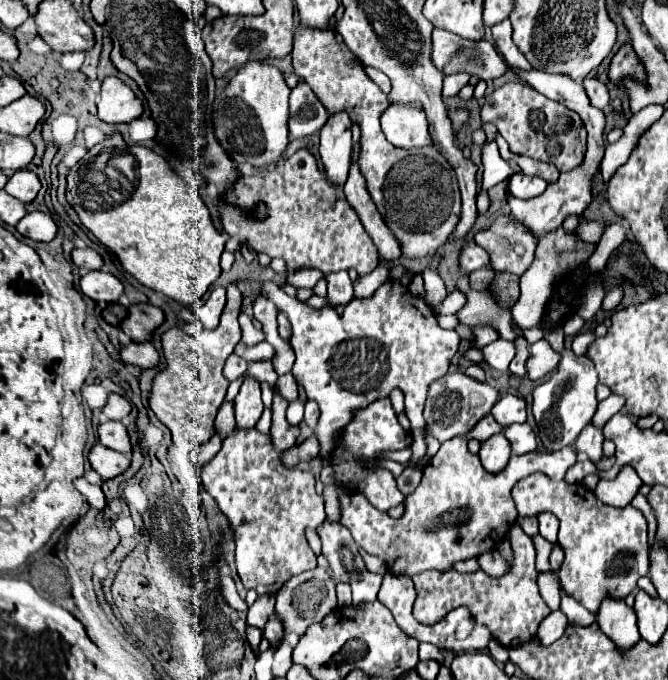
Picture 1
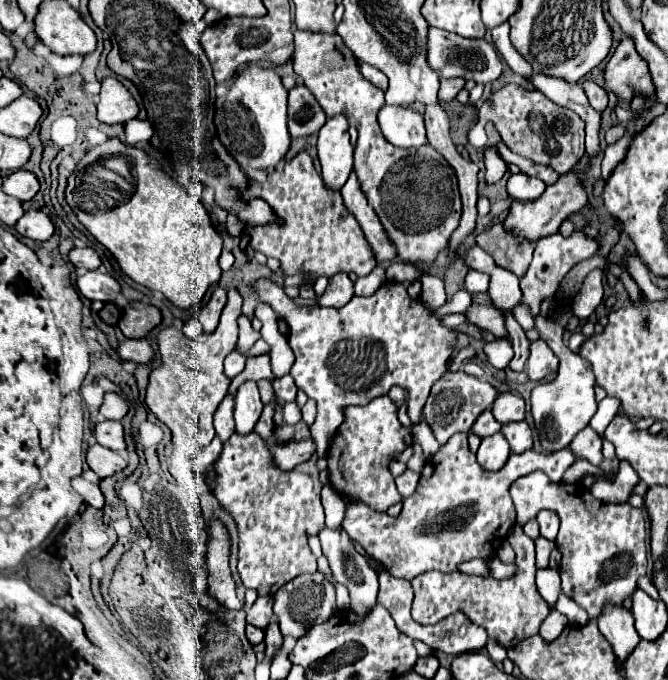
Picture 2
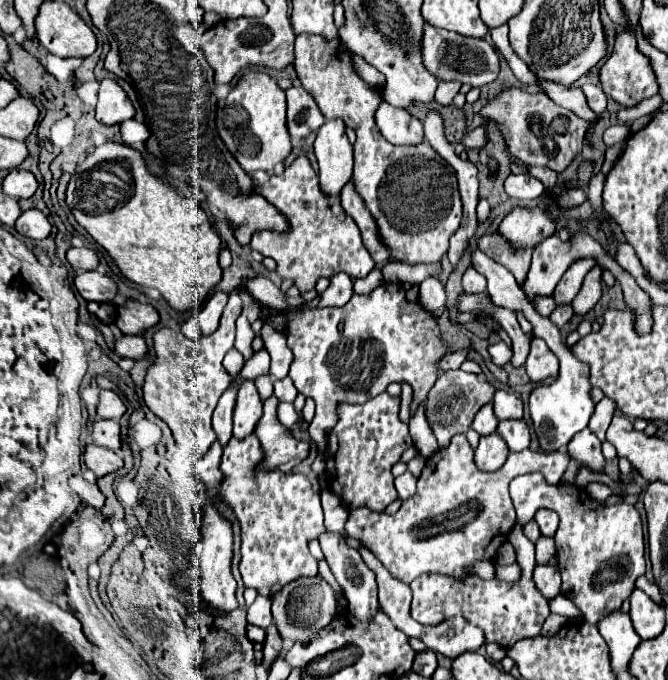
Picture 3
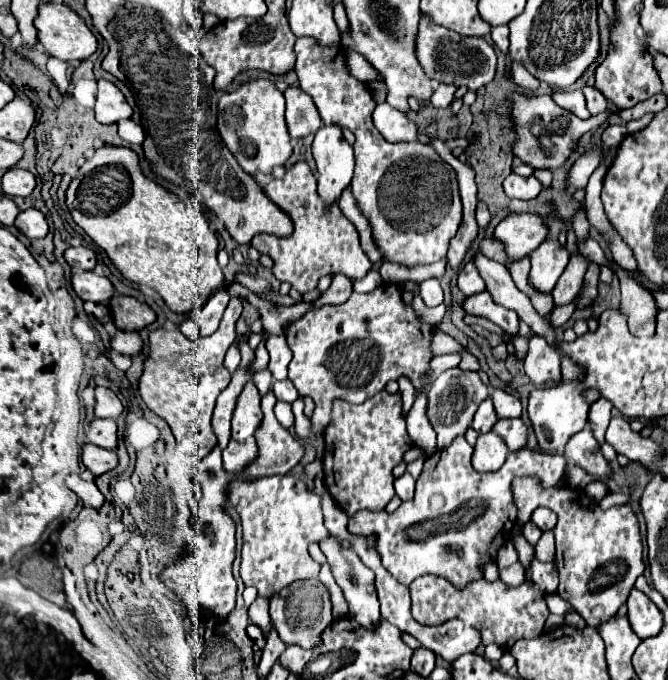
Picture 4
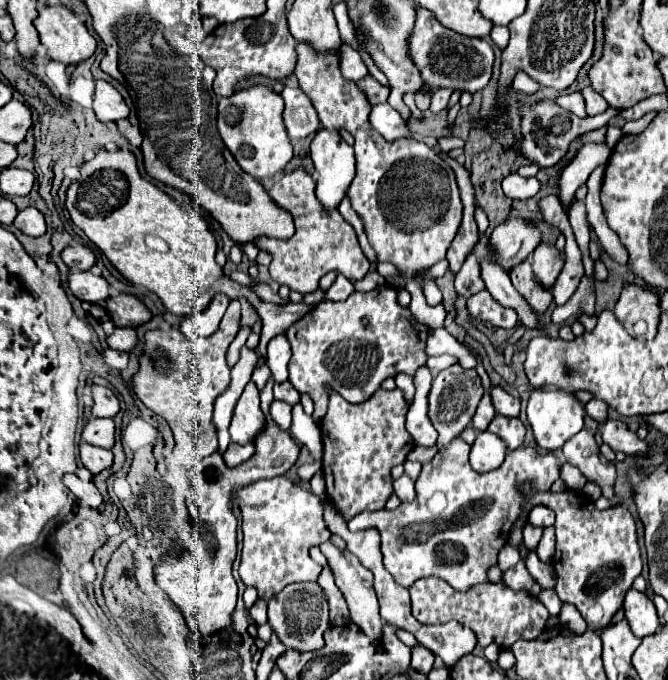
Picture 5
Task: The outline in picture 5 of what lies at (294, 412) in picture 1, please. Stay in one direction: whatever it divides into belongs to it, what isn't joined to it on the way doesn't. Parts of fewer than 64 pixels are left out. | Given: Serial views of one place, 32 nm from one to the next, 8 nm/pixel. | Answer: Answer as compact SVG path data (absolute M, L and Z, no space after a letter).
M274 400L274 402L270 404L268 414L270 414L272 422L274 422L280 430L288 430L288 428L290 428L290 420L292 420L292 406L290 406L290 404Z

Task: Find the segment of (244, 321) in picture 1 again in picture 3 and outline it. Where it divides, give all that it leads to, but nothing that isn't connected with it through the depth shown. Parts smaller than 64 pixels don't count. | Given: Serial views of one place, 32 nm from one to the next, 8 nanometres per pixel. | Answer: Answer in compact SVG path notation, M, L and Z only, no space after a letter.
M244 314L238 318L236 328L238 328L236 348L242 352L244 360L248 360L248 358L252 358L252 346L250 346L250 344L252 344L252 338L254 338L256 334L252 332L252 328L250 328L250 324L248 324L248 320L246 320L246 316L244 316Z

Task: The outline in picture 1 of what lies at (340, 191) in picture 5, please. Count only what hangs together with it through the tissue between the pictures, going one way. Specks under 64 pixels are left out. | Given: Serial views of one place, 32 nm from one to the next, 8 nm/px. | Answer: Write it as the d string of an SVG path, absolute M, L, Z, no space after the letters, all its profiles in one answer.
M346 112L332 114L320 130L320 158L326 180L334 186L344 186L352 166L352 134Z

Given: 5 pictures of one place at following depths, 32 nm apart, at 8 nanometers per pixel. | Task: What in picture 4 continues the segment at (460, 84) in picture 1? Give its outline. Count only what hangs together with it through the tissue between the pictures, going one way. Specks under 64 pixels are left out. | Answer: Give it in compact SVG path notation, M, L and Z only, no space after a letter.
M440 84L440 86L434 90L432 98L430 98L432 106L434 106L436 110L440 110L440 108L448 108L450 102L452 102L452 94L454 94L454 92L456 92L456 86Z

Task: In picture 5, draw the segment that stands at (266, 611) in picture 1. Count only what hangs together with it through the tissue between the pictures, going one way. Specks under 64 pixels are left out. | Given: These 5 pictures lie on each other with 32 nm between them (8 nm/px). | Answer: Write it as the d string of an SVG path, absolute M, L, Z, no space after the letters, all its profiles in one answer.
M256 600L254 606L250 608L250 616L254 618L256 624L264 624L266 622L266 602L264 600Z

